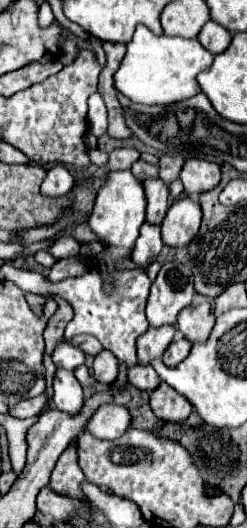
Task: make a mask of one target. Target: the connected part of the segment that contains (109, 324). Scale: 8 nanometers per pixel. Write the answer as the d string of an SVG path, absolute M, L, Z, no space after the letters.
M95 269L87 271L81 277L67 277L59 283L49 283L49 291L53 295L63 297L73 307L73 319L65 327L65 337L71 339L75 335L93 335L101 341L101 345L111 351L121 363L133 367L137 363L137 347L135 341L149 329L149 321L145 317L145 303L149 297L151 281L145 271L119 271L117 289L113 295L103 293L103 281Z

